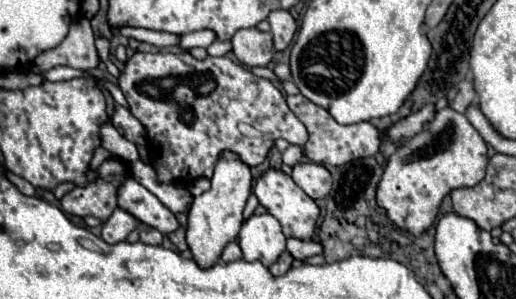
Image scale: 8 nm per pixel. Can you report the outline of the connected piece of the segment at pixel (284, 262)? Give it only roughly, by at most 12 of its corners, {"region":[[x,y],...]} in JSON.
{"region":[[288,251],[270,267],[272,275],[284,275],[292,267],[294,257]]}

